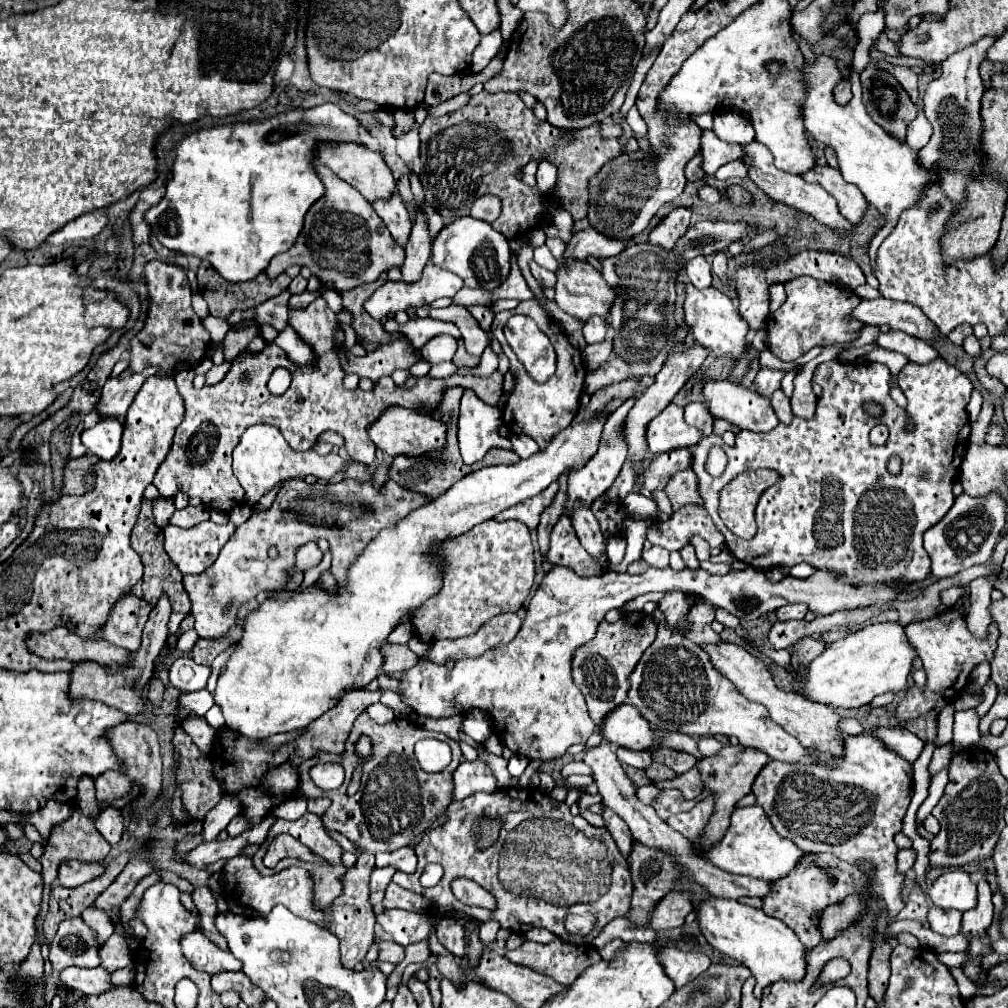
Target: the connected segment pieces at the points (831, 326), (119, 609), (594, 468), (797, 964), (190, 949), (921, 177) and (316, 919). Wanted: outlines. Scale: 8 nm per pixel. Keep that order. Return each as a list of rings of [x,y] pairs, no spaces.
[[[796,277],[784,283],[786,301],[766,321],[768,349],[782,361],[796,361],[816,345],[846,345],[858,339],[864,323],[852,319],[852,311],[860,305],[860,297],[852,289],[820,283],[812,277]]]
[[[134,593],[120,595],[116,607],[112,607],[110,611],[108,623],[100,627],[100,639],[130,651],[138,651],[142,641],[142,629],[148,621],[150,611],[152,605],[136,597]]]
[[[628,397],[610,417],[608,423],[604,423],[604,435],[600,435],[600,451],[596,451],[596,455],[592,455],[592,459],[588,459],[588,463],[584,463],[584,467],[580,467],[580,471],[572,471],[568,475],[568,503],[566,503],[566,515],[570,515],[570,509],[574,505],[576,499],[586,501],[588,505],[592,505],[592,501],[596,497],[600,497],[618,477],[626,455],[628,455],[628,443],[624,439],[624,419],[628,417],[630,407],[636,403],[636,397]]]
[[[706,897],[694,907],[700,933],[708,939],[708,943],[718,949],[722,955],[744,963],[752,975],[756,977],[754,995],[762,998],[762,989],[780,979],[802,979],[806,973],[806,947],[798,941],[796,933],[780,919],[766,915],[762,909],[754,909],[742,905],[738,901]]]
[[[192,931],[192,935],[184,935],[180,939],[184,957],[192,961],[198,971],[206,973],[220,973],[220,971],[240,971],[242,963],[232,957],[232,953],[220,951],[208,937],[200,931]]]
[[[816,55],[814,63],[804,63],[802,67],[804,79],[804,103],[802,103],[802,119],[806,133],[812,135],[814,141],[832,147],[838,157],[838,165],[842,177],[848,183],[854,183],[876,209],[884,215],[886,223],[877,232],[869,246],[868,254],[872,269],[876,269],[877,250],[884,239],[892,232],[898,223],[898,217],[904,209],[912,207],[922,193],[922,187],[928,183],[926,171],[918,165],[916,153],[906,145],[890,137],[882,127],[878,127],[868,115],[862,103],[860,75],[848,67],[848,81],[852,87],[852,99],[846,105],[836,103],[834,89],[838,83],[846,79],[840,69],[840,61],[830,55]]]
[[[232,857],[226,861],[222,875],[228,879],[228,893],[232,893],[240,903],[256,909],[258,913],[270,913],[270,909],[278,903],[282,903],[288,911],[292,911],[298,917],[304,917],[312,923],[322,923],[326,917],[322,911],[312,909],[312,879],[310,873],[304,867],[288,867],[272,877],[262,877],[250,859],[246,857]]]

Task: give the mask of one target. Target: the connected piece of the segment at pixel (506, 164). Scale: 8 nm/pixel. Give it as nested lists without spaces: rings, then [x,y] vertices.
[[[488,93],[474,95],[464,109],[448,113],[444,117],[428,117],[420,125],[422,141],[422,169],[420,181],[424,185],[426,203],[432,205],[446,221],[468,215],[476,197],[486,193],[502,199],[502,215],[492,223],[496,231],[514,241],[532,229],[544,225],[544,201],[538,189],[530,189],[516,179],[516,169],[524,167],[530,159],[542,159],[544,155],[558,169],[558,195],[562,207],[572,213],[574,219],[588,215],[588,179],[600,171],[600,167],[620,153],[616,139],[602,139],[600,125],[590,125],[580,131],[556,129],[550,123],[540,123],[532,109],[528,109],[518,93]]]

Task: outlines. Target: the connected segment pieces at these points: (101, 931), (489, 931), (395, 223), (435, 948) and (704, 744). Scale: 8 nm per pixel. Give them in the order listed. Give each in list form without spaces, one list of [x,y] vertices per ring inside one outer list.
[[[88,907],[88,909],[82,913],[82,919],[84,919],[84,923],[96,933],[96,945],[98,945],[98,947],[102,947],[102,945],[106,943],[106,939],[114,933],[114,929],[112,929],[108,917],[104,915],[104,911],[98,913],[96,909]]]
[[[486,921],[486,923],[482,923],[482,925],[480,925],[480,941],[490,947],[490,945],[496,941],[498,929],[500,929],[500,925],[498,925],[496,921]]]
[[[392,193],[392,199],[376,199],[376,203],[372,203],[372,207],[378,213],[378,217],[386,223],[392,237],[400,245],[406,245],[406,241],[410,237],[410,229],[412,229],[412,219],[402,203],[400,193]]]
[[[434,931],[430,933],[430,949],[432,949],[432,953],[438,953],[438,955],[440,955],[440,959],[438,959],[436,965],[438,965],[438,969],[440,969],[440,973],[442,973],[444,977],[452,979],[454,983],[464,983],[464,981],[468,981],[468,979],[464,977],[464,973],[460,971],[458,963],[454,963],[454,957],[450,955],[450,951],[446,951],[446,949],[438,943]]]
[[[704,737],[704,739],[698,741],[698,749],[700,749],[700,753],[704,757],[710,757],[710,755],[714,755],[714,753],[718,753],[722,749],[722,743],[718,739],[714,739],[714,737]]]

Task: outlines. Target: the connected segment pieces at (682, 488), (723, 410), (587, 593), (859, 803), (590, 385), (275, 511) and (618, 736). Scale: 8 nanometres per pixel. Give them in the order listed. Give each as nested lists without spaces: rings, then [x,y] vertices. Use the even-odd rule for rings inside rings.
[[[684,469],[676,475],[672,475],[672,479],[664,487],[664,491],[666,491],[668,499],[672,501],[674,509],[680,509],[688,503],[704,505],[704,501],[700,499],[700,491],[698,491],[698,479],[692,469]]]
[[[706,381],[702,387],[702,395],[704,395],[704,403],[708,411],[712,413],[712,417],[724,419],[740,429],[754,431],[754,433],[766,433],[778,425],[778,417],[770,405],[770,399],[758,395],[752,389],[734,385],[730,381]]]
[[[554,565],[530,599],[526,619],[510,643],[494,647],[482,657],[456,661],[454,669],[420,661],[400,679],[400,697],[416,713],[428,717],[454,717],[460,711],[464,713],[474,707],[484,709],[492,717],[494,733],[516,755],[554,761],[560,759],[570,745],[586,745],[588,737],[596,731],[584,697],[570,675],[574,649],[592,639],[598,623],[610,609],[620,609],[622,603],[638,595],[650,591],[686,591],[726,609],[740,621],[754,621],[788,603],[806,603],[820,615],[860,609],[900,599],[910,593],[910,587],[912,583],[884,581],[854,585],[844,579],[844,575],[832,575],[832,571],[816,571],[808,579],[784,577],[782,581],[772,583],[766,579],[764,571],[756,567],[730,571],[724,577],[710,575],[704,569],[684,569],[680,573],[672,569],[648,569],[642,575],[606,571],[596,577],[580,577],[568,567]]]
[[[854,735],[842,739],[844,753],[836,759],[832,755],[820,755],[820,759],[828,759],[826,767],[802,765],[802,763],[780,763],[770,761],[762,767],[756,783],[752,785],[752,793],[756,795],[756,803],[768,813],[774,829],[796,843],[804,853],[822,853],[828,851],[838,859],[862,867],[864,863],[872,863],[872,891],[882,899],[888,899],[888,917],[884,923],[890,923],[898,911],[904,907],[900,899],[900,889],[904,875],[896,871],[896,843],[894,833],[902,829],[902,817],[912,799],[912,765],[884,747],[884,743],[872,735]]]
[[[610,355],[610,359],[606,361],[606,363],[602,363],[600,367],[598,367],[598,371],[594,371],[594,373],[588,373],[586,377],[584,377],[584,391],[588,393],[588,395],[592,395],[592,393],[596,393],[598,389],[604,389],[604,387],[608,387],[608,385],[612,385],[612,383],[618,383],[618,381],[622,381],[622,379],[628,379],[628,375],[634,375],[634,373],[648,373],[648,375],[656,375],[658,371],[660,371],[660,367],[662,367],[662,363],[664,363],[664,359],[666,359],[666,355],[656,355],[654,357],[654,361],[650,361],[648,365],[644,365],[644,363],[626,363],[626,361],[620,361],[618,357],[614,359],[614,355]]]
[[[304,479],[284,481],[272,507],[262,513],[252,513],[252,517],[242,523],[222,547],[214,565],[200,575],[186,575],[186,593],[192,603],[192,617],[198,635],[204,639],[220,639],[228,635],[230,627],[236,625],[238,609],[246,601],[254,599],[260,591],[284,589],[290,583],[296,565],[296,549],[308,541],[324,538],[329,542],[332,554],[330,571],[338,582],[344,584],[350,565],[360,557],[360,551],[364,551],[380,529],[396,527],[404,515],[430,501],[428,495],[408,491],[394,481],[386,483],[382,491],[374,489],[372,481],[342,481],[336,485],[308,485]],[[270,545],[276,545],[280,551],[276,561],[268,557]],[[226,603],[232,603],[230,615],[222,613]]]
[[[622,703],[616,707],[616,711],[610,711],[604,723],[600,723],[598,733],[612,745],[620,745],[632,751],[648,751],[654,745],[652,727],[630,703]]]

